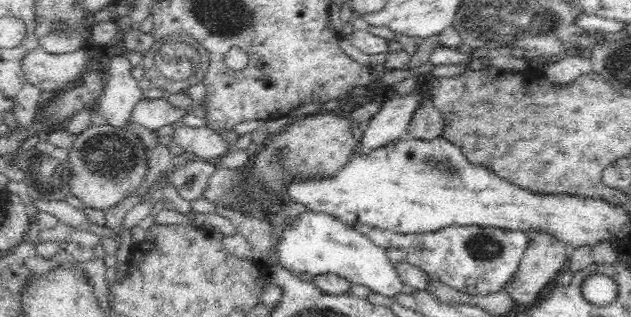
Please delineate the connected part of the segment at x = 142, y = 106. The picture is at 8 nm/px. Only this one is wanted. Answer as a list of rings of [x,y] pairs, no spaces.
[[[166,97],[149,100],[141,98],[133,106],[130,121],[156,131],[164,125],[171,125],[181,120],[188,112],[189,110],[185,111],[172,106]]]

